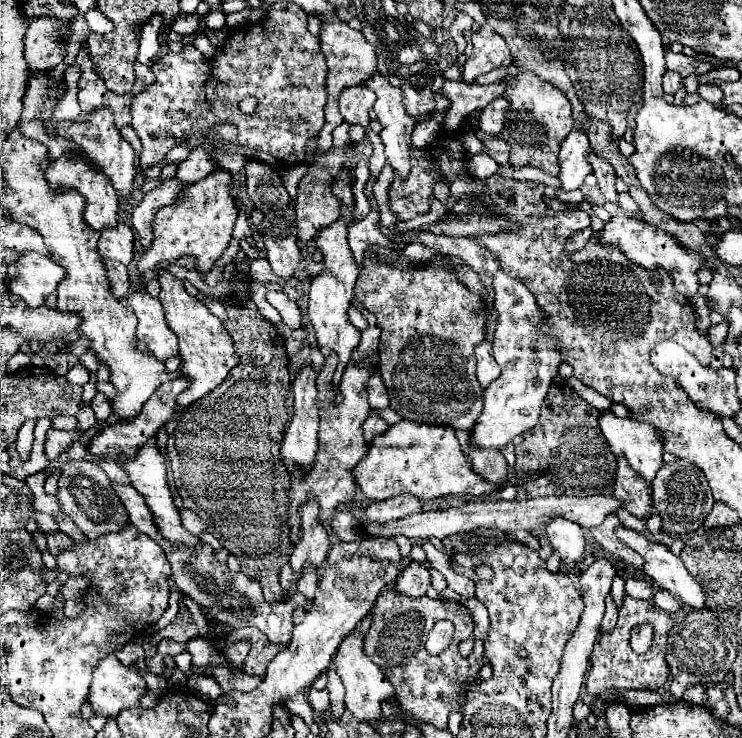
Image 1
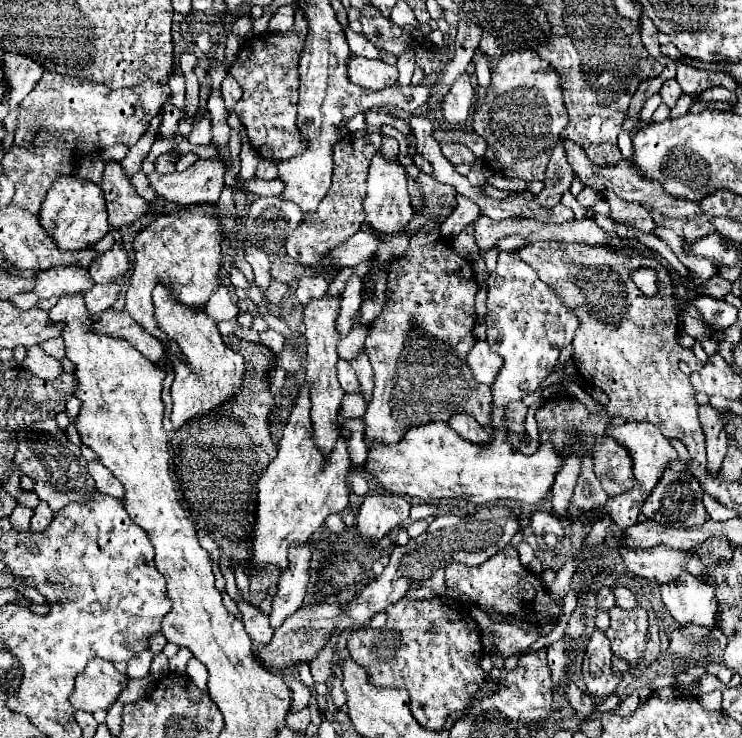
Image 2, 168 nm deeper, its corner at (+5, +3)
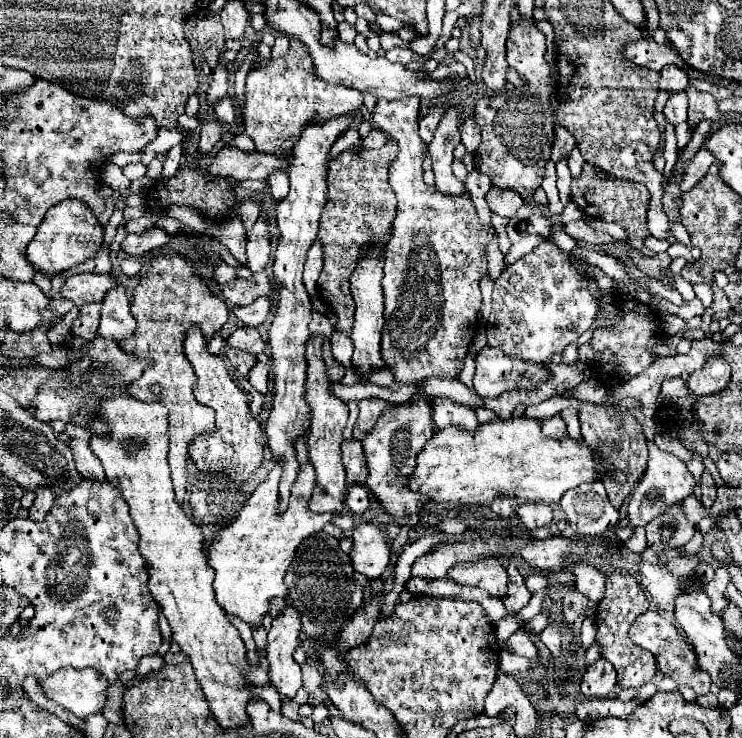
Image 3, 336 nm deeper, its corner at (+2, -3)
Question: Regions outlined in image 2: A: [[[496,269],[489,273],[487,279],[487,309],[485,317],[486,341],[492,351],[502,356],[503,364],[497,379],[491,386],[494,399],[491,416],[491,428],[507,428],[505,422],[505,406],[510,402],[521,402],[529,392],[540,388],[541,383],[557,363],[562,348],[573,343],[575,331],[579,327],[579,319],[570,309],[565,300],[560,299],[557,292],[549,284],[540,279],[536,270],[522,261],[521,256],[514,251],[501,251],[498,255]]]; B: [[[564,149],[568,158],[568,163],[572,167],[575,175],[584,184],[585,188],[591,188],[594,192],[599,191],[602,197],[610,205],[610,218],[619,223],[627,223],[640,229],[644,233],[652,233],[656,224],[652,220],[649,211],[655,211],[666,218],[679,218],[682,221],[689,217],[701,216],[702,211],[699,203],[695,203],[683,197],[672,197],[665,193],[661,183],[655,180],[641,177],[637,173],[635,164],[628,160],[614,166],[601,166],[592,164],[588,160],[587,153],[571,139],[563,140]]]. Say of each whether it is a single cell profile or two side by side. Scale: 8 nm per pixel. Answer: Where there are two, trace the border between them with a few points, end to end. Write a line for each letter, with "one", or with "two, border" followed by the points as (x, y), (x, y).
A: one
B: two, border (599, 191), (604, 188), (610, 188), (624, 199), (639, 202), (648, 212)

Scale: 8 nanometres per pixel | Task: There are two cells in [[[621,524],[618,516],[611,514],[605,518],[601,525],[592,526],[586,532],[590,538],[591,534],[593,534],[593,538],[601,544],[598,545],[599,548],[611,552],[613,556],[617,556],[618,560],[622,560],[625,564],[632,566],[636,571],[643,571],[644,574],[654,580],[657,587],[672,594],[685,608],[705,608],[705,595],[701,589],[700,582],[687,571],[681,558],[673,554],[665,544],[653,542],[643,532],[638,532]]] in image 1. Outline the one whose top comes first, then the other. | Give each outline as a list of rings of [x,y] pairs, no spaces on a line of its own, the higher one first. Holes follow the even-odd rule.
[[[615,514],[608,515],[601,525],[592,526],[586,532],[591,538],[599,542],[599,548],[611,552],[613,556],[617,556],[618,560],[622,560],[625,564],[632,566],[636,571],[641,572],[644,565],[644,560],[639,553],[635,553],[631,547],[627,546],[625,542],[620,542],[614,535],[614,528],[620,526],[622,523]]]
[[[623,525],[614,528],[614,535],[620,542],[625,542],[627,546],[631,547],[635,553],[639,553],[644,560],[642,571],[654,580],[657,587],[672,594],[687,609],[705,608],[705,595],[701,589],[700,582],[687,571],[681,558],[673,554],[665,544],[653,542],[643,532],[638,532]]]

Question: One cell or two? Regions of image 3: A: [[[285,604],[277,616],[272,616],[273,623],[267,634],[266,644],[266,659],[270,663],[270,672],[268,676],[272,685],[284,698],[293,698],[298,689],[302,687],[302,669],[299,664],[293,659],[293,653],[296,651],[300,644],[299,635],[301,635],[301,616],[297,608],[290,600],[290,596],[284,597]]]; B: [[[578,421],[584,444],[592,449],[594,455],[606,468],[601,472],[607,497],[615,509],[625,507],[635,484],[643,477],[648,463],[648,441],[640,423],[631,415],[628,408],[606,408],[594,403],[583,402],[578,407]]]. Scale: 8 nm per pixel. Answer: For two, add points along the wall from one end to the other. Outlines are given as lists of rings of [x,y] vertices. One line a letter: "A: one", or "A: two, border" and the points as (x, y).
A: one
B: one

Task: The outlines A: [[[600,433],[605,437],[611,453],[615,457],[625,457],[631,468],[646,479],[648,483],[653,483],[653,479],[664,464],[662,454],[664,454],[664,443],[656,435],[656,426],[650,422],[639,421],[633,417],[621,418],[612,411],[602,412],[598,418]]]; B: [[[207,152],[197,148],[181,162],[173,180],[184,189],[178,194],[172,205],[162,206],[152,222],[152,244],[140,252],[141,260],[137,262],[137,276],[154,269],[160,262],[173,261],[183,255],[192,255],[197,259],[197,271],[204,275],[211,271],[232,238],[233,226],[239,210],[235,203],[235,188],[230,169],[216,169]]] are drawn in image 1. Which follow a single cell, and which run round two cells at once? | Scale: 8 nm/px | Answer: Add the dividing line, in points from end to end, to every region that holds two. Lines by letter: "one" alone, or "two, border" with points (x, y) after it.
A: one
B: two, border (215, 169), (203, 179), (187, 184), (184, 187)

